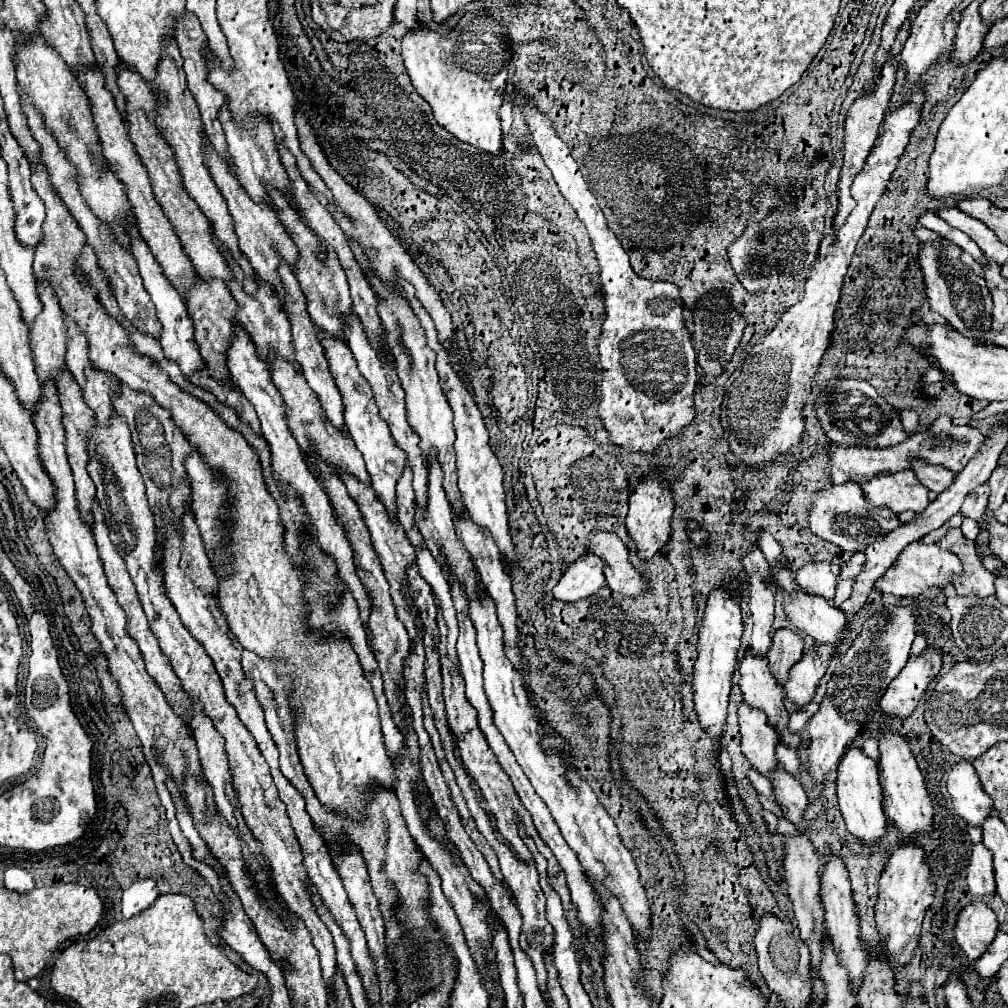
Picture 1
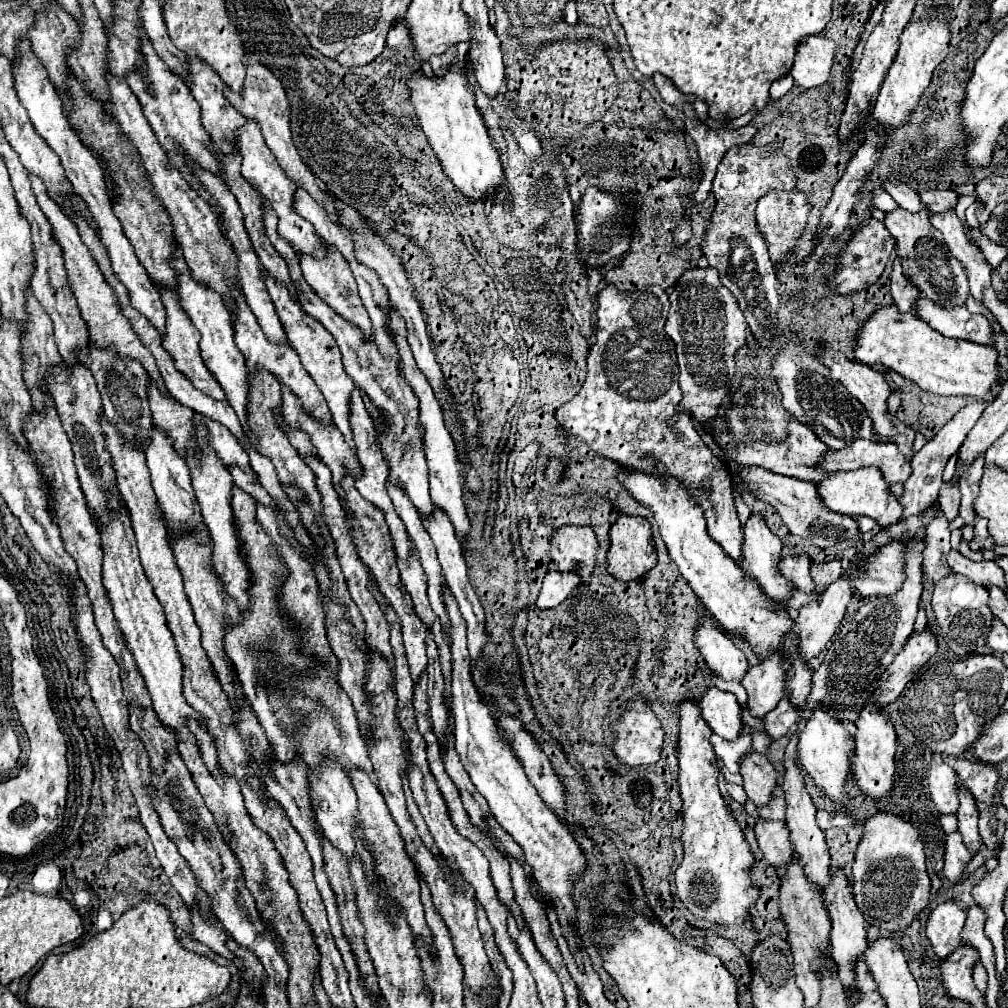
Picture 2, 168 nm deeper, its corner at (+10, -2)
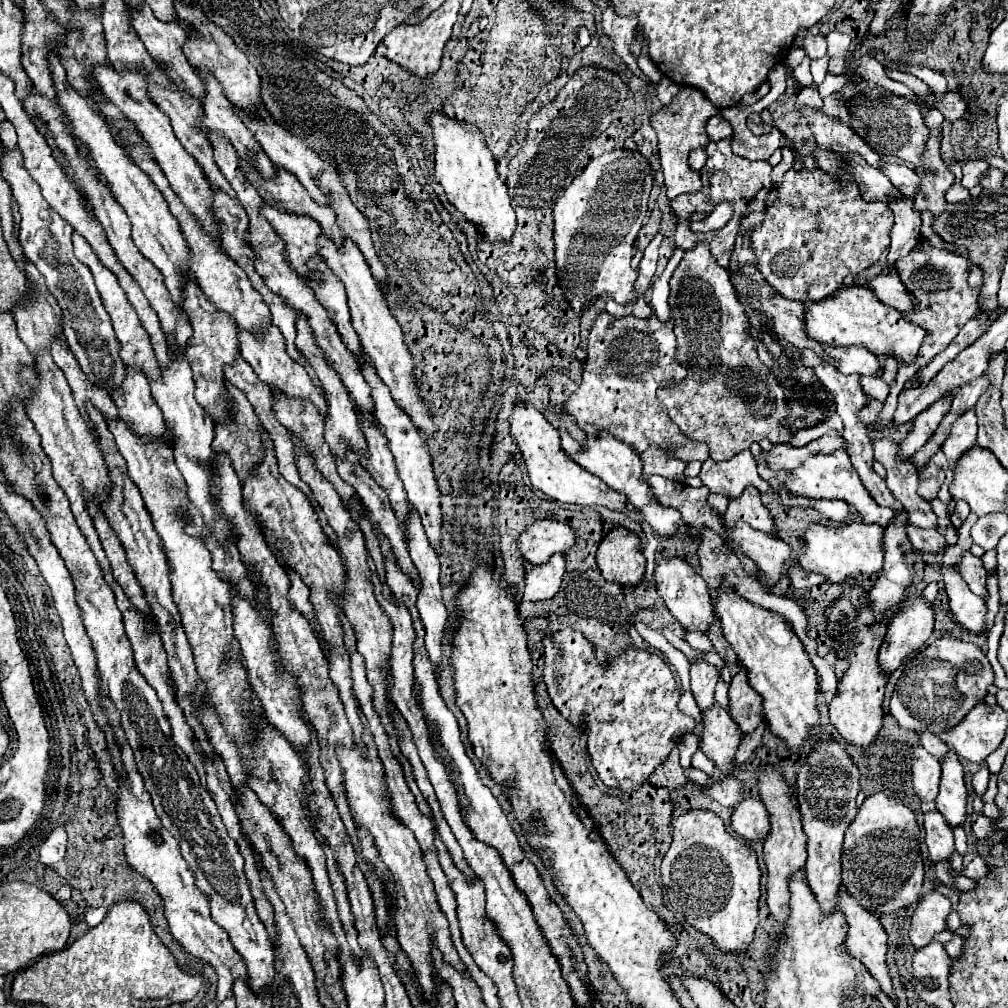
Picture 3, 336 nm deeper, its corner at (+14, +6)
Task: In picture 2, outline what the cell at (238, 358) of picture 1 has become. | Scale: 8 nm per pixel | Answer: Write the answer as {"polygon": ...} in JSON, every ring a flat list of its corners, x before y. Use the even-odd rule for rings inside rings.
{"polygon":[[178,256,174,262,172,262,172,268,176,270,178,274,178,294,180,294,180,304,184,308,184,312,190,316,192,324,198,328,198,332,202,334,202,340,200,340,200,352,202,352,202,358,204,362,208,364,208,370,214,374,214,378,220,382,220,386,224,388,226,396,228,396,228,404,236,410,238,418,240,418,240,424,242,428,252,434,252,430,248,428,248,398,250,398,250,372,246,368,246,360,244,360,244,354,236,348,236,342,234,342,234,332,232,332,232,314,230,310,224,306,220,294,208,290,206,286,198,284,192,276,190,276,190,270,184,262,182,256]]}

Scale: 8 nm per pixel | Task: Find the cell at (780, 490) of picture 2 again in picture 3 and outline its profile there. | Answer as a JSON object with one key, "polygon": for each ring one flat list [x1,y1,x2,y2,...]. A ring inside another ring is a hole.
{"polygon":[[744,450,726,462,714,462,708,458,702,464,700,480,712,494,730,498,738,498,748,484,754,484,762,494,772,492,770,486,758,476,756,460,750,450]]}

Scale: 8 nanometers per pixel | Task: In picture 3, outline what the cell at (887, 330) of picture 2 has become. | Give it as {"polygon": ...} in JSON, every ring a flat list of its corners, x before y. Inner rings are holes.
{"polygon":[[858,284,838,288,832,296,826,296,820,302,806,306,804,314,804,330,808,338,826,344,826,346,864,346,872,354,884,362,888,354,892,354,898,362,912,364,916,360,918,348,926,336,926,332,904,320,898,310,880,304,876,296,868,288,860,288]]}

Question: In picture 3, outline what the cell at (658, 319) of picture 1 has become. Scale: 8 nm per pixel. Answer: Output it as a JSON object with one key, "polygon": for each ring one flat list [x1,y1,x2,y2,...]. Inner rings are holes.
{"polygon":[[602,312,588,336,582,384,564,404,564,412,570,414,588,436,606,430,638,452,644,452,650,444,658,444,685,463,703,463,710,458,707,444,691,441,677,430,656,398,656,390,662,382,682,380,686,376,686,368,676,360,678,344,672,328,672,317,666,322,656,316,650,320,638,320,634,316,614,320,610,314]]}

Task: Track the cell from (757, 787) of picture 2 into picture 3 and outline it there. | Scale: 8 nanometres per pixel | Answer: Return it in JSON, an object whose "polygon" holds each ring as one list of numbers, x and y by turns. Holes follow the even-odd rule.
{"polygon":[[716,704,716,708,702,710,702,734,700,734,700,750,714,760,714,764,728,774,734,764,734,752,740,744,740,732,728,712]]}

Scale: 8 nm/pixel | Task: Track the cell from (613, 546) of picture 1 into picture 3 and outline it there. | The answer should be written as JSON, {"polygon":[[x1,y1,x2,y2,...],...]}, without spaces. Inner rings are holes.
{"polygon":[[536,520,518,538,518,552,530,564,544,564,552,554,574,546,574,530,558,520]]}

